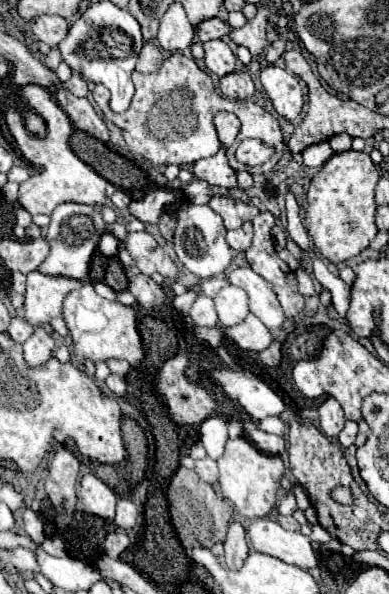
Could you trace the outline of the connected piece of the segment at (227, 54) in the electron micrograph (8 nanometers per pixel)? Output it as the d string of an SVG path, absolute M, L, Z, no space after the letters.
M213 39L207 41L203 47L205 47L205 65L211 73L223 77L235 69L237 59L227 43L223 43L221 39Z

